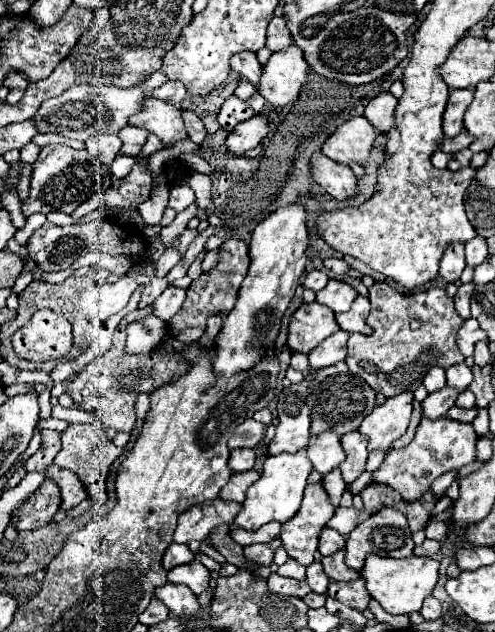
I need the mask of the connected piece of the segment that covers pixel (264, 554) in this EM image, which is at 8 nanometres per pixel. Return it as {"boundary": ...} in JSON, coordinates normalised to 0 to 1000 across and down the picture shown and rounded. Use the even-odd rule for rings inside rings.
{"boundary":[[[560,848],[560,851],[552,851],[552,854],[539,858],[539,861],[507,861],[507,864],[495,864],[491,870],[495,870],[495,877],[503,880],[503,886],[523,889],[527,896],[547,896],[552,877],[556,877],[556,870],[560,870],[564,864],[572,864],[572,858],[568,858],[568,851]]]}

